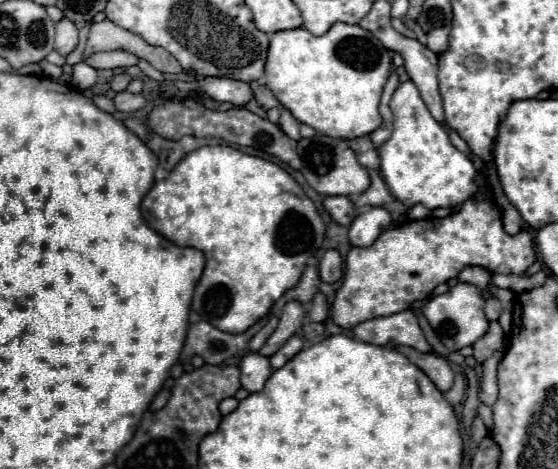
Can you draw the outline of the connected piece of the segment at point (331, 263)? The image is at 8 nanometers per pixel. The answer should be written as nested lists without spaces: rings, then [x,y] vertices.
[[[327,250],[321,264],[319,264],[319,276],[323,282],[339,282],[343,276],[343,258],[337,250]]]

